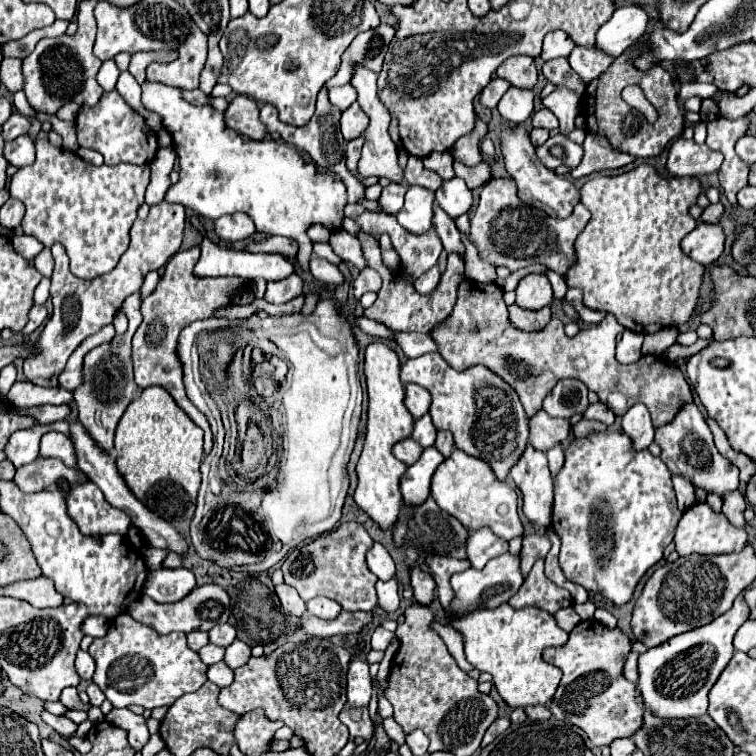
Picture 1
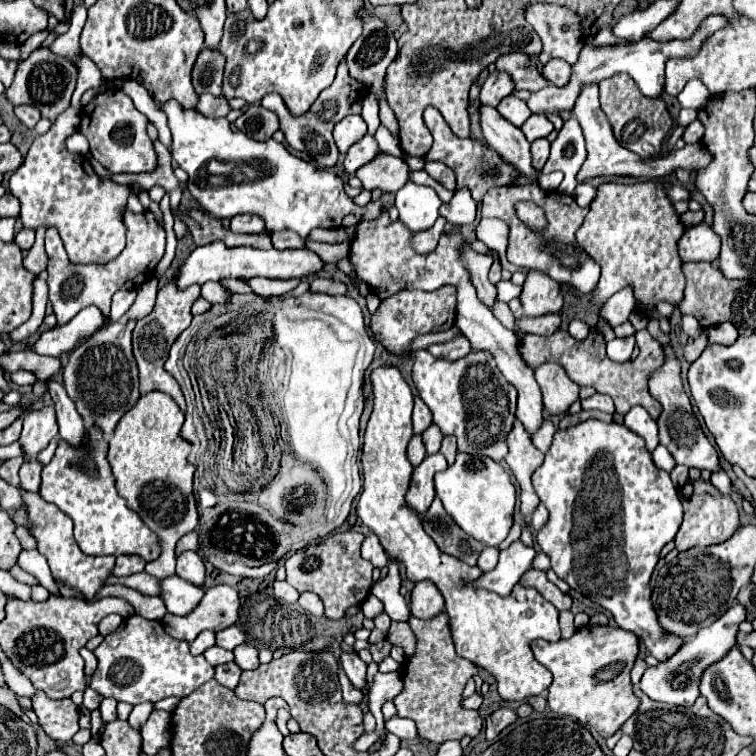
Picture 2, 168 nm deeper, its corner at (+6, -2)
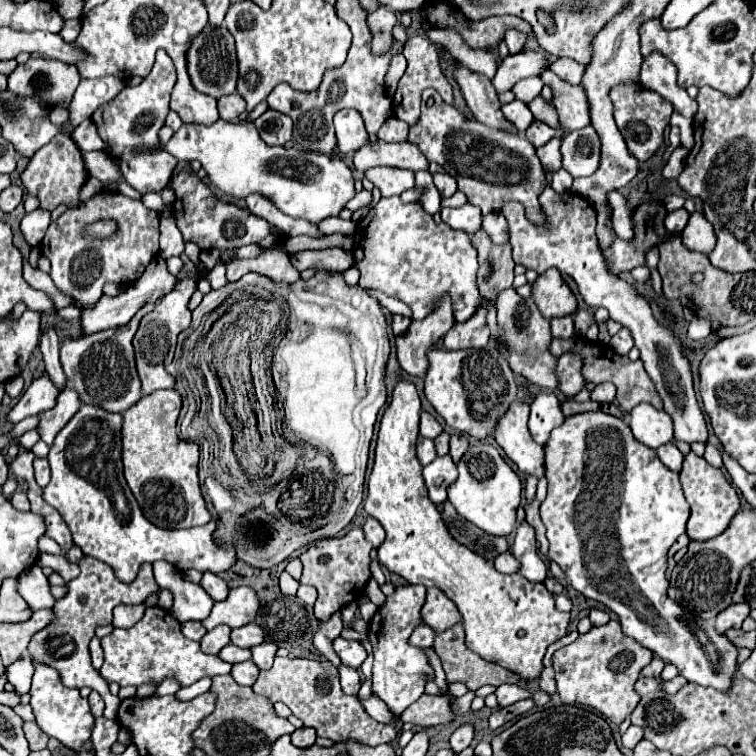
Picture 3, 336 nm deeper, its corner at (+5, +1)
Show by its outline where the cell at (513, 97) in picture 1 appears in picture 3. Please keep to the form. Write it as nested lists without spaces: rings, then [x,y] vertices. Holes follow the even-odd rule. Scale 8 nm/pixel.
[[[512,101],[512,103],[502,105],[502,113],[504,113],[504,117],[506,117],[520,133],[526,131],[526,129],[532,125],[532,121],[534,121],[532,111],[530,111],[528,105],[522,103],[522,101]]]

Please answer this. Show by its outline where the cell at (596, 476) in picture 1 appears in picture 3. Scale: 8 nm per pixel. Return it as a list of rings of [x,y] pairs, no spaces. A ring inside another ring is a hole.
[[[602,411],[566,417],[564,423],[550,433],[544,453],[548,495],[540,505],[540,515],[550,541],[548,557],[562,567],[578,593],[612,609],[628,637],[636,639],[660,659],[674,663],[688,681],[726,691],[736,673],[738,649],[720,635],[710,621],[688,613],[680,603],[668,597],[668,549],[680,533],[686,531],[686,521],[690,517],[678,473],[670,471],[658,459],[656,451],[638,443],[624,419]]]

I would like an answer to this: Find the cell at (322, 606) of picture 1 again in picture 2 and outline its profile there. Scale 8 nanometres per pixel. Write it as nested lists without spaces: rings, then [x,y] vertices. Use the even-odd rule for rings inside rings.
[[[303,592],[303,594],[299,596],[299,604],[301,604],[301,608],[303,608],[305,612],[309,612],[309,614],[313,614],[313,616],[323,616],[323,614],[325,614],[325,610],[323,610],[323,600],[321,600],[317,594],[313,594],[313,592]]]

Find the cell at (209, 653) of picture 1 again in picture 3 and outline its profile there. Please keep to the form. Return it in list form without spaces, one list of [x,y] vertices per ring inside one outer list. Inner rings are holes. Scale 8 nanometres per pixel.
[[[226,645],[226,649],[222,649],[222,653],[218,653],[218,657],[226,663],[242,663],[242,661],[248,661],[252,657],[252,651],[250,649],[242,649],[242,647],[236,647],[236,645]]]

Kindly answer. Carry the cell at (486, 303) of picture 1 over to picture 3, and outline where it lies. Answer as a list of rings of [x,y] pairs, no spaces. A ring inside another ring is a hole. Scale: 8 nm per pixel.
[[[576,335],[574,339],[572,337],[570,339],[554,339],[552,345],[550,345],[550,349],[552,349],[554,355],[562,355],[566,351],[580,353],[582,359],[584,359],[584,369],[582,369],[584,371],[584,379],[588,383],[596,383],[598,385],[598,383],[604,383],[604,381],[610,381],[610,383],[616,381],[616,389],[618,389],[618,397],[616,399],[618,399],[618,405],[626,413],[630,413],[638,403],[650,403],[656,409],[662,409],[662,399],[660,399],[660,395],[658,395],[652,379],[644,371],[644,365],[642,365],[640,359],[638,361],[630,361],[628,357],[622,357],[622,355],[614,353],[608,345],[590,343],[588,339],[584,339],[580,335]]]

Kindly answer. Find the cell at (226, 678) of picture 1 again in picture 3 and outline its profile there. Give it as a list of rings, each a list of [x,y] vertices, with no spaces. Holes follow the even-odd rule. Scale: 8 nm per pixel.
[[[244,661],[244,663],[236,663],[232,669],[232,677],[234,681],[238,681],[238,685],[254,685],[254,681],[258,679],[258,665],[254,661]]]

